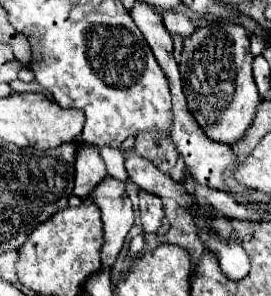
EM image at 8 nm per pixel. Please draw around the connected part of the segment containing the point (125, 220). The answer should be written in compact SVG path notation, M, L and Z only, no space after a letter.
M112 177L104 179L90 195L102 211L104 223L104 247L100 251L102 263L112 265L124 245L126 233L134 225L134 209L126 195L124 183Z

